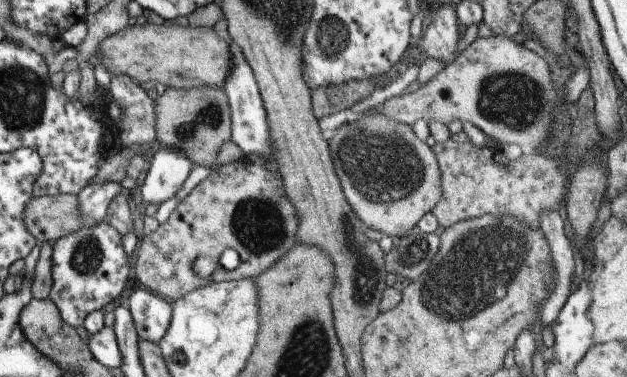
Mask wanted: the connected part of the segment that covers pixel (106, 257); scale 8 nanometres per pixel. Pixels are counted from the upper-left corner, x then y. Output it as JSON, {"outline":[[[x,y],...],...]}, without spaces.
{"outline":[[[103,220],[101,223],[95,223],[82,230],[71,232],[69,235],[61,236],[53,242],[52,285],[49,299],[57,306],[65,323],[73,327],[84,325],[84,319],[90,313],[102,310],[105,305],[109,305],[113,299],[117,299],[123,293],[131,269],[121,238],[122,236],[115,231],[115,228]]]}

